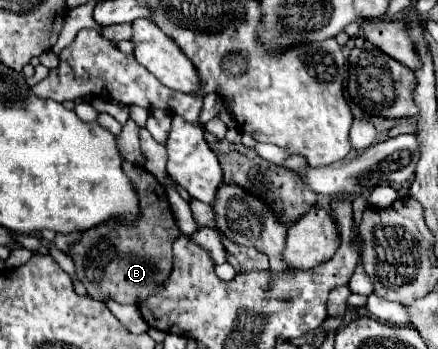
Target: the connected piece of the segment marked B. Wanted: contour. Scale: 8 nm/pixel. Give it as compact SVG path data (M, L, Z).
M124 162L124 172L136 184L136 190L140 196L140 218L136 220L134 226L124 226L118 220L110 220L98 228L86 230L80 238L80 242L76 242L72 246L72 260L76 264L76 276L86 286L90 298L94 298L98 302L114 300L118 304L138 306L150 294L154 294L156 288L164 286L166 278L170 276L170 272L172 272L172 244L180 236L180 230L178 230L174 214L170 210L170 204L166 198L166 188L150 172L146 172L140 166L132 166L132 164Z

